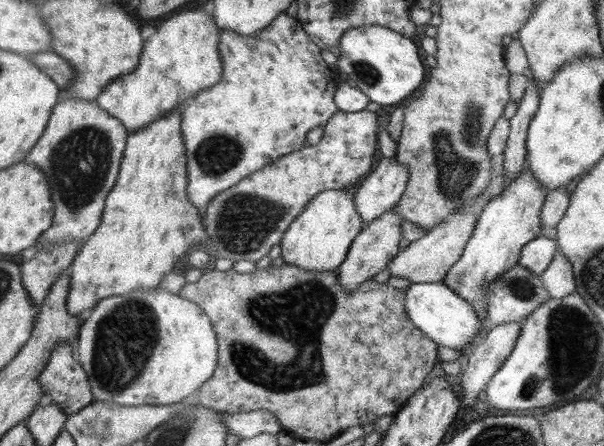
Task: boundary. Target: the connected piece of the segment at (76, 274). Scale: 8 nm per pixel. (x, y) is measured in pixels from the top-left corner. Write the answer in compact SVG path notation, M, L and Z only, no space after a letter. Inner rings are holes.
M180 106L139 131L128 132L117 181L106 197L101 224L82 244L68 270L70 287L66 306L71 315L87 314L101 299L127 295L133 291L155 290L163 277L173 271L175 262L189 247L208 239L202 221L202 210L198 210L186 196L187 152L181 120Z

